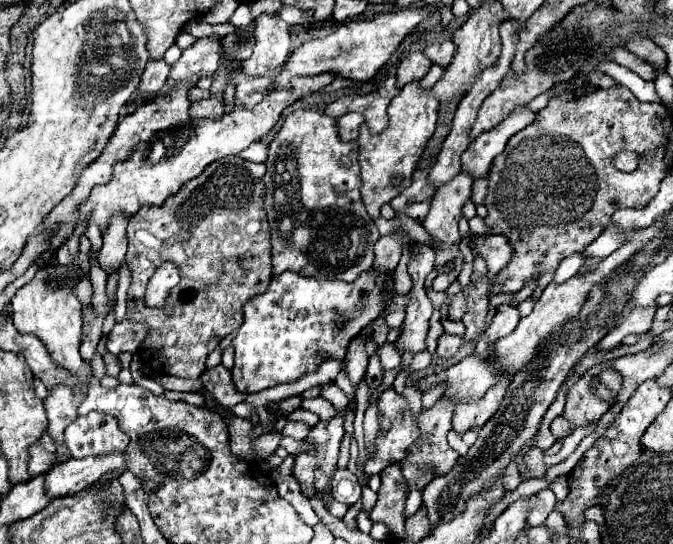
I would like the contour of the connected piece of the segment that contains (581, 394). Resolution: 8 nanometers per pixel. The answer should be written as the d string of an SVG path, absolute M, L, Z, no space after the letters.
M585 374L567 394L567 404L565 404L563 416L569 422L573 422L575 426L589 426L589 424L597 422L609 410L609 404L605 400L599 400L591 392L593 380L595 380L595 376Z

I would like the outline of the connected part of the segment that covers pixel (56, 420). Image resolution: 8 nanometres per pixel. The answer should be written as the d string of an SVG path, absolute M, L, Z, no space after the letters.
M65 384L53 388L45 398L45 410L49 416L47 432L57 444L65 444L63 432L67 424L71 424L71 420L79 416L77 408L83 400L85 400L85 388L67 388Z

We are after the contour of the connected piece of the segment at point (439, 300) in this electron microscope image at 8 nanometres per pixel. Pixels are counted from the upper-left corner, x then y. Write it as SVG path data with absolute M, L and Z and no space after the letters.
M427 290L427 296L429 296L429 300L431 300L431 304L433 304L435 310L439 310L441 306L447 306L447 304L449 304L449 296L447 296L447 292Z

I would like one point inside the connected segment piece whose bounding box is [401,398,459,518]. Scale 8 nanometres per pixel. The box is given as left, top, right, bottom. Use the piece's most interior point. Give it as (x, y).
(431, 450)

